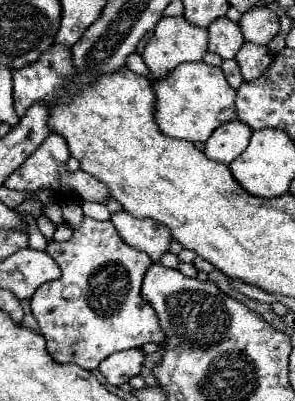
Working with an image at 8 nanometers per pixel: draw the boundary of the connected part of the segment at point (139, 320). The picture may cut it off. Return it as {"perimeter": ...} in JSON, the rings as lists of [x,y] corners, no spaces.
{"perimeter":[[[83,218],[73,230],[73,236],[61,244],[47,244],[47,252],[61,266],[61,278],[43,284],[31,298],[31,312],[39,324],[39,332],[47,340],[47,350],[59,364],[77,364],[85,370],[95,370],[101,360],[113,352],[141,348],[145,342],[161,342],[159,320],[155,310],[141,298],[141,282],[147,268],[153,264],[145,252],[127,246],[115,226],[105,220]]]}

